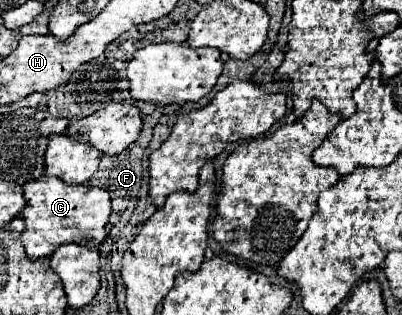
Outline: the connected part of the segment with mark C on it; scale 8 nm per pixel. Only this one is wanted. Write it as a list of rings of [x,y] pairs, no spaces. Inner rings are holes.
[[[39,177],[27,181],[23,187],[27,207],[23,209],[25,233],[23,245],[29,259],[49,257],[61,243],[77,243],[99,247],[107,237],[107,223],[111,215],[111,199],[105,189],[89,185],[67,185],[57,177]]]

